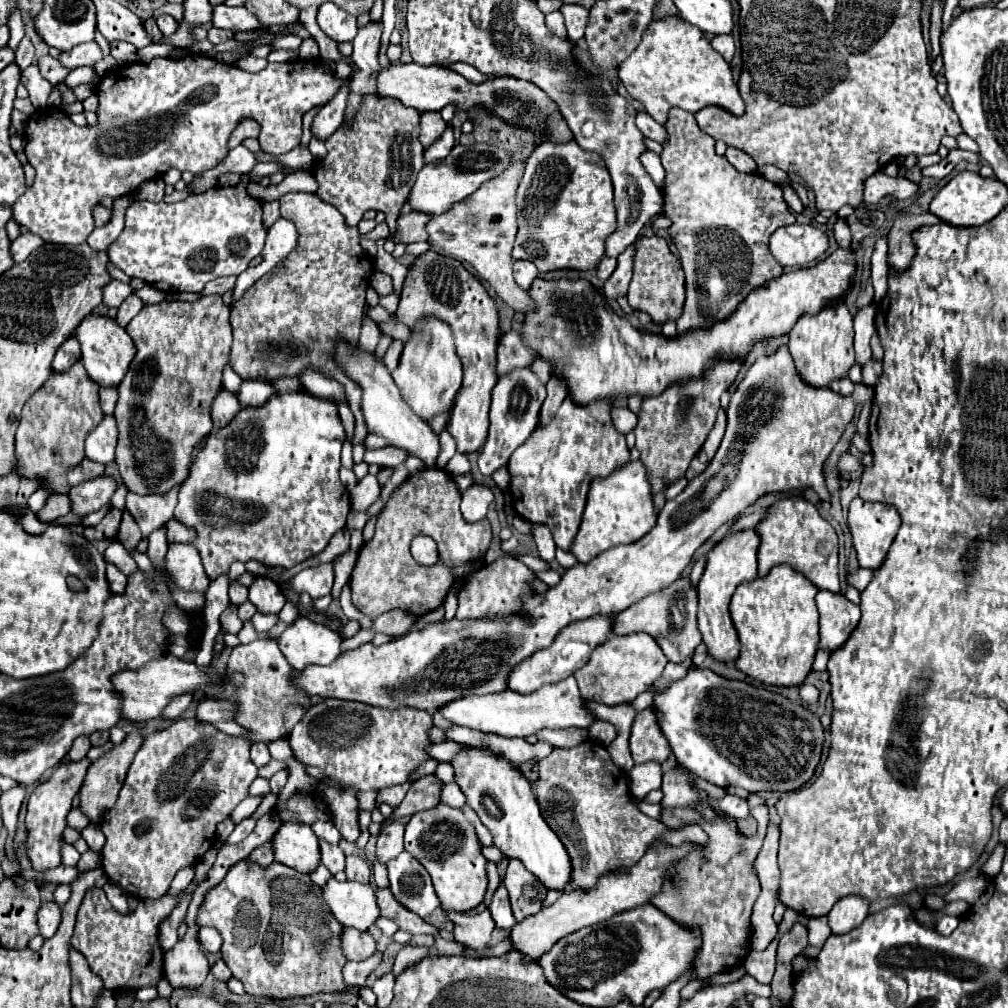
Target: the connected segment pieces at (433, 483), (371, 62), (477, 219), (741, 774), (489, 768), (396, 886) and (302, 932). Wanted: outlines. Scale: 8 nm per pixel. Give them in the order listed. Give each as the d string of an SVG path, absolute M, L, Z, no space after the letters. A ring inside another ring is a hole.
M424 469L398 485L388 499L386 509L378 515L372 541L358 553L358 561L350 577L352 605L370 619L392 609L426 615L440 607L454 583L450 569L484 555L492 539L488 519L466 523L460 515L460 491L452 477L440 469ZM416 535L428 535L436 541L440 551L438 565L424 567L412 559L410 541Z
M368 23L366 27L358 29L358 35L352 41L354 43L352 61L358 69L350 77L348 105L344 111L342 125L352 125L356 113L360 111L364 95L376 95L376 77L382 71L378 63L380 33L382 33L382 23Z
M528 149L516 151L510 169L506 169L502 177L496 177L494 181L482 185L474 193L474 197L470 197L470 201L456 205L454 209L438 217L432 217L428 225L428 233L430 233L428 243L434 251L470 263L478 271L478 275L496 289L498 297L518 313L532 313L534 309L538 309L532 297L514 283L512 279L514 259L510 257L510 249L514 245L514 237L518 231L518 209L514 205L514 193L518 189L518 181L522 179L522 169L526 165L526 159L528 159Z
M692 667L688 675L674 681L666 691L654 697L656 715L662 733L666 735L676 761L718 787L742 787L752 793L760 791L796 791L808 783L820 763L824 729L820 717L808 707L792 703L790 699L744 681L730 681L710 669Z
M468 745L466 749L462 749L450 763L454 767L454 781L466 797L466 805L476 811L482 825L492 833L494 845L506 857L520 859L526 865L526 869L530 873L534 873L546 885L546 889L566 889L566 885L570 881L570 857L568 857L566 849L560 845L558 835L546 825L546 821L540 813L536 795L534 795L528 779L516 769L516 765L510 763L506 757L492 753L488 747L474 747L474 745Z
M408 851L388 863L388 877L394 897L416 915L426 917L440 907L428 871Z
M240 861L228 871L226 879L216 889L208 891L198 915L198 923L202 927L216 927L220 931L224 939L222 961L228 965L232 975L244 983L248 995L284 1001L314 993L348 991L348 985L342 977L342 967L348 961L340 945L344 927L334 919L330 907L322 901L322 889L310 881L310 875L302 875L280 863L270 865L270 869L254 869L254 873L250 873L250 865Z

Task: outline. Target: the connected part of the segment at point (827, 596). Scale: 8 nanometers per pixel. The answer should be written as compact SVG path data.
M822 593L816 595L816 605L820 613L820 641L818 649L826 649L830 653L838 651L852 631L860 623L860 607L850 603L840 593Z

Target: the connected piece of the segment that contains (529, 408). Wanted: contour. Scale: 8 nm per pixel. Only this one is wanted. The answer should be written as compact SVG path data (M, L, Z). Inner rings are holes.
M520 369L518 373L502 375L492 391L492 405L490 405L490 429L488 429L488 439L480 451L478 467L484 477L490 477L496 469L504 467L510 459L510 455L520 447L532 431L538 427L538 417L540 417L540 407L546 399L546 387L530 383L532 371L530 369Z

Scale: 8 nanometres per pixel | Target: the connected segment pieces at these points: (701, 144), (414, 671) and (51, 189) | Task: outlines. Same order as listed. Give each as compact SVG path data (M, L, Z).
M672 109L670 111L670 119L668 123L664 125L666 131L668 131L668 141L664 145L664 151L662 151L662 165L666 169L666 179L664 179L664 191L662 191L662 197L664 197L664 215L672 219L672 227L668 229L670 237L672 237L672 243L676 245L678 253L680 253L680 261L682 261L682 267L684 267L684 273L686 273L686 303L684 303L684 313L682 317L676 321L676 335L682 335L686 331L692 331L692 329L708 329L712 325L716 325L718 321L724 321L728 319L736 307L746 299L748 291L750 289L758 289L762 287L764 283L768 283L770 279L776 279L784 273L784 267L772 257L770 249L768 249L768 237L778 229L778 227L784 227L784 225L790 225L794 223L794 213L788 209L788 205L784 203L782 199L782 189L780 185L772 183L772 181L766 181L762 175L758 173L738 173L728 161L726 157L720 157L714 153L714 139L706 137L706 133L702 133L696 125L696 119L692 113L686 113L682 109Z
M782 345L776 353L772 353L770 357L760 357L748 369L744 381L734 391L730 407L726 411L728 425L716 455L712 457L708 467L698 477L694 477L676 499L666 501L666 505L660 511L656 527L650 533L646 533L640 541L612 547L604 551L600 557L596 557L594 561L590 561L588 565L578 563L566 569L560 583L554 587L548 587L544 595L538 595L538 593L524 595L522 607L510 617L452 619L452 621L442 621L434 625L424 625L422 629L410 629L410 633L400 635L380 647L372 643L364 643L358 649L340 655L334 663L326 667L310 665L310 669L304 669L304 673L294 671L294 679L310 695L360 701L360 703L382 707L382 709L410 707L410 709L426 711L430 715L436 715L436 711L448 705L450 701L456 701L468 695L500 693L508 687L506 683L514 665L522 663L532 653L544 647L550 647L556 635L570 623L584 621L594 615L616 617L638 599L674 583L680 577L680 573L686 569L686 565L692 561L694 551L704 541L708 541L716 529L732 521L736 515L744 513L744 509L754 505L762 495L812 487L822 501L828 501L830 493L822 477L822 465L832 453L834 445L840 441L848 421L854 417L856 405L868 403L872 399L872 393L874 389L864 389L862 383L856 385L850 397L834 395L830 389L810 389L798 375L794 375L790 353L786 345Z
M186 55L182 59L156 57L150 63L132 63L128 65L128 77L110 71L96 87L100 99L96 127L78 127L62 109L56 107L38 109L30 115L24 129L24 153L28 163L36 169L36 177L34 185L12 205L12 219L28 231L40 235L46 243L84 243L94 229L92 207L98 205L104 195L114 199L128 195L136 191L140 183L160 177L172 167L194 175L212 169L218 161L222 161L222 157L226 157L228 137L246 117L260 125L258 141L264 152L282 155L292 151L300 145L304 113L326 105L344 83L346 79L338 79L334 73L326 71L318 59L268 63L266 69L248 73L236 65L226 65L210 57Z

